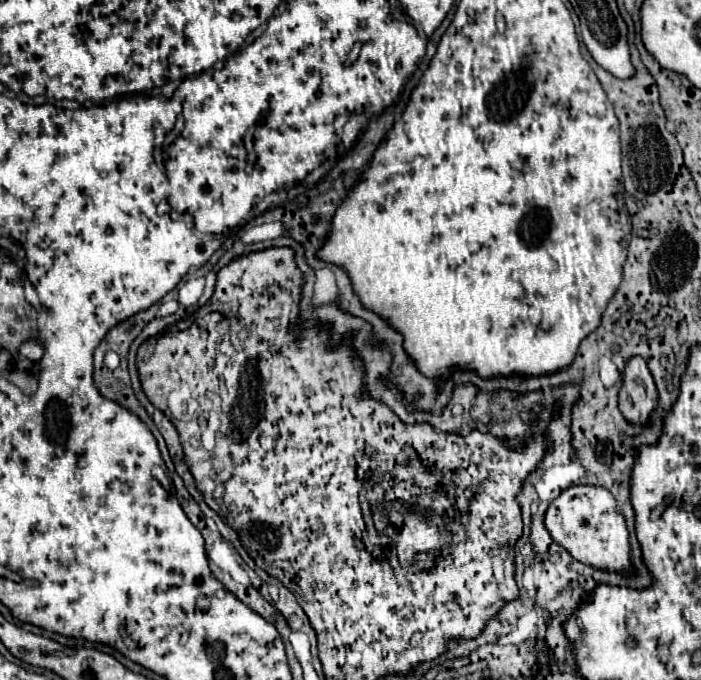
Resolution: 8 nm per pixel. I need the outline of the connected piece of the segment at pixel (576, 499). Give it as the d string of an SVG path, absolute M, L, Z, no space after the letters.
M569 486L555 498L545 512L545 528L575 560L601 568L629 572L629 534L625 518L615 512L615 498L599 486Z

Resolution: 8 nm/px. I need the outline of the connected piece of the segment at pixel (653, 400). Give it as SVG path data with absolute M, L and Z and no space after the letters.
M631 356L623 370L619 408L629 422L641 424L657 406L657 388L647 362L641 356Z

